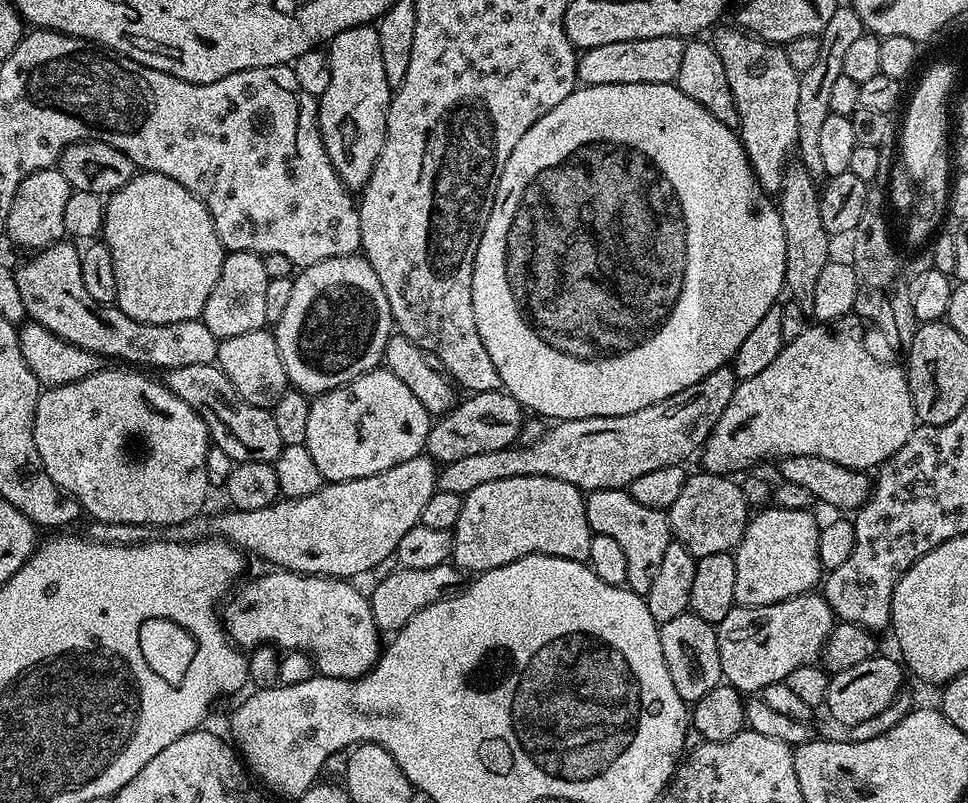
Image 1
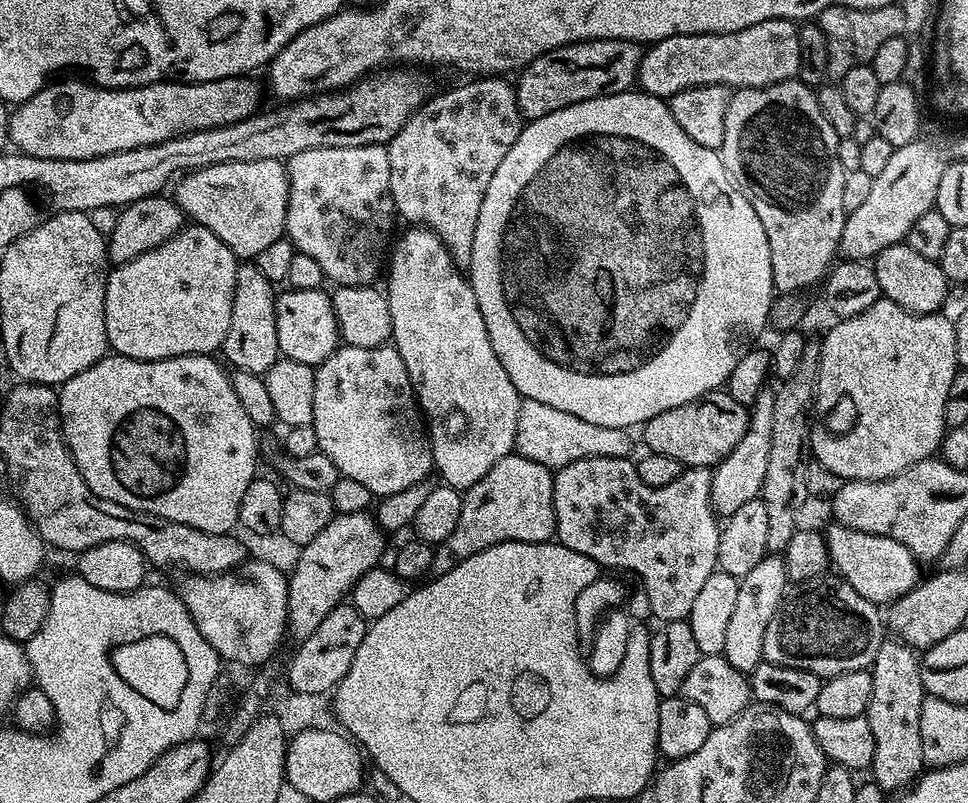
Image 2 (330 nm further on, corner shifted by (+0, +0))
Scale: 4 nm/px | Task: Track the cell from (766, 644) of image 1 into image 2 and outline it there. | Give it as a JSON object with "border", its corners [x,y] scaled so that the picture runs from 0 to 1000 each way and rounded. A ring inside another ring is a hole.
{"border":[[[852,715],[837,725],[821,729],[804,755],[795,780],[791,780],[791,795],[787,795],[789,822],[804,829],[816,829],[830,837],[840,837],[848,844],[874,839],[878,834],[900,833],[903,819],[915,795],[915,777],[906,753],[900,752],[882,730],[878,730],[867,715]]]}

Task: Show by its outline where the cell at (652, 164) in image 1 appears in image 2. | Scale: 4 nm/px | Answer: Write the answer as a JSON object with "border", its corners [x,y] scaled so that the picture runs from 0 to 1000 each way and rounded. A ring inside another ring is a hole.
{"border":[[[650,112],[639,115],[633,120],[614,122],[605,127],[597,127],[593,132],[585,132],[581,137],[572,137],[572,142],[564,142],[564,147],[544,151],[538,158],[531,182],[514,202],[514,212],[510,212],[510,222],[506,222],[506,232],[502,232],[502,242],[498,247],[498,262],[494,267],[494,281],[490,286],[490,306],[488,308],[488,326],[486,330],[486,347],[488,360],[494,371],[494,381],[498,386],[498,396],[502,401],[502,411],[506,416],[506,431],[510,431],[510,441],[519,451],[523,466],[527,466],[527,476],[536,486],[541,498],[555,498],[570,506],[575,511],[585,512],[586,516],[595,517],[605,526],[617,531],[636,532],[648,535],[664,531],[676,516],[684,516],[684,511],[696,511],[696,506],[705,506],[709,501],[717,501],[717,496],[728,493],[731,488],[747,484],[752,477],[754,461],[762,456],[762,446],[767,446],[774,437],[777,422],[794,402],[794,391],[800,375],[798,357],[798,333],[795,331],[795,301],[791,301],[791,286],[779,267],[779,257],[767,247],[767,242],[754,227],[750,212],[744,200],[743,188],[739,184],[721,182],[700,152],[696,152],[696,142],[692,142],[689,128],[683,121],[671,120],[664,112]]]}

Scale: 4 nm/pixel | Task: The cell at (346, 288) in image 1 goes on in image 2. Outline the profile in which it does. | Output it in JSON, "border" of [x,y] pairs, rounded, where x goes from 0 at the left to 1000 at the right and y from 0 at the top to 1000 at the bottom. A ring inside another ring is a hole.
{"border":[[[335,359],[324,361],[293,361],[285,371],[285,405],[287,431],[299,448],[330,456],[334,448],[347,440],[352,427],[349,401],[345,391],[343,370]]]}

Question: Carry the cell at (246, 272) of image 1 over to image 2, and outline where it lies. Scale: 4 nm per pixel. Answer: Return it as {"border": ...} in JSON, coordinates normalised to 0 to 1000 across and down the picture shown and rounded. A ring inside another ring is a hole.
{"border":[[[252,326],[244,335],[244,355],[242,356],[242,381],[238,386],[238,411],[231,422],[231,432],[229,443],[232,450],[243,462],[257,463],[263,468],[272,468],[279,461],[279,456],[283,456],[285,448],[290,447],[291,440],[287,431],[287,406],[285,405],[285,371],[286,360],[279,351],[279,346],[275,346],[275,341],[271,341],[271,336],[267,336],[263,326]]]}

